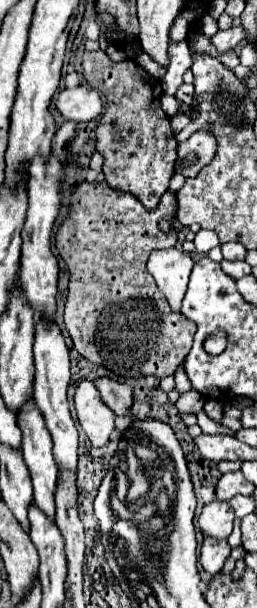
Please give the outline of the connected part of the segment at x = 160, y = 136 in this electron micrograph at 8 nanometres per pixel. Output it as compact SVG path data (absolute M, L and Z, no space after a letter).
M104 50L96 52L84 52L82 58L82 68L84 68L84 80L88 82L90 88L98 90L106 98L106 108L98 120L96 126L96 150L104 158L102 172L106 176L106 182L124 192L132 192L148 210L156 208L160 196L168 190L168 182L174 174L174 162L176 162L176 148L178 140L174 138L174 132L170 128L170 118L160 106L160 96L162 96L162 84L154 76L150 76L142 66L138 66L134 60L122 60L122 62L112 62Z

